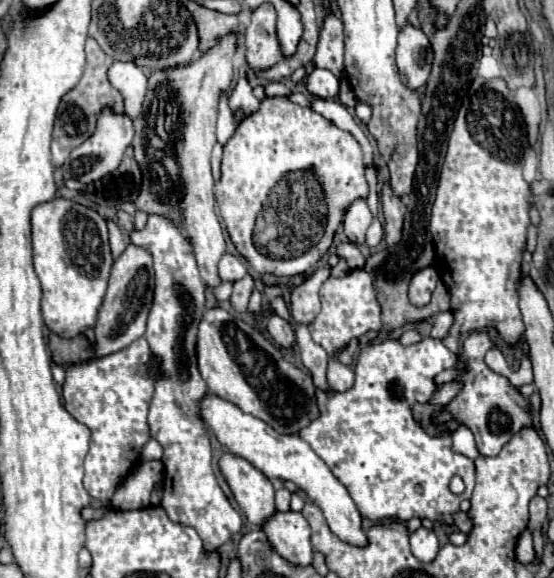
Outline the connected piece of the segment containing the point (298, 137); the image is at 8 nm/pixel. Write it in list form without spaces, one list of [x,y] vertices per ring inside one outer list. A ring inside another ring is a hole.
[[[267,97],[261,101],[259,111],[239,123],[229,143],[223,147],[221,179],[215,183],[215,199],[233,245],[257,273],[295,277],[311,271],[327,253],[347,207],[355,199],[369,195],[365,169],[363,149],[351,133],[341,131],[323,115],[299,107],[287,97]],[[287,171],[319,171],[323,191],[327,191],[327,231],[323,239],[311,247],[307,255],[299,255],[299,259],[263,259],[251,243],[251,227],[255,227],[255,215],[259,215],[263,199],[267,199],[271,187],[275,187]]]

